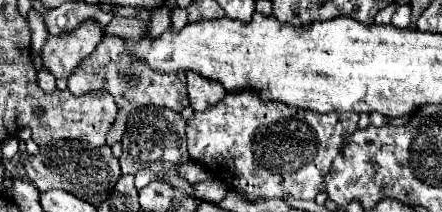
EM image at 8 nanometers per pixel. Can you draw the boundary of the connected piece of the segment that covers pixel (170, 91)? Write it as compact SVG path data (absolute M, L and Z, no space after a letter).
M118 36L102 38L96 50L90 56L86 56L80 62L80 66L70 74L68 90L76 96L86 94L90 90L104 90L114 96L116 106L118 106L118 116L106 134L108 146L120 142L128 124L130 110L140 108L140 106L160 106L160 108L170 108L174 112L182 112L182 108L188 106L188 92L186 92L186 86L180 82L180 78L176 74L156 74L156 70L148 70L144 62L136 62L136 58L128 54L124 40Z

